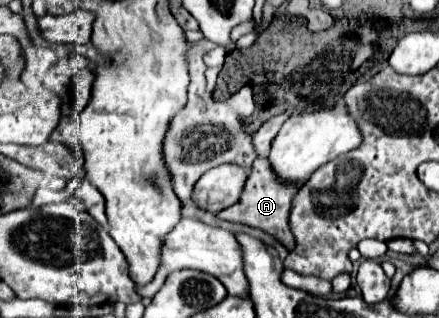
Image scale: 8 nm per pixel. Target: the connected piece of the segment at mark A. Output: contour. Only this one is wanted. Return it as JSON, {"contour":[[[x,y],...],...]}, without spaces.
{"contour":[[[257,157],[255,163],[253,163],[253,169],[249,173],[247,185],[241,193],[241,199],[235,205],[223,209],[219,213],[219,217],[227,219],[227,221],[245,223],[245,225],[263,229],[269,235],[277,237],[291,251],[291,249],[295,249],[295,237],[289,229],[289,211],[291,211],[291,201],[293,201],[297,191],[299,191],[299,185],[283,185],[279,181],[279,177],[275,177],[275,173],[271,173],[271,165],[267,165],[267,159]]]}

